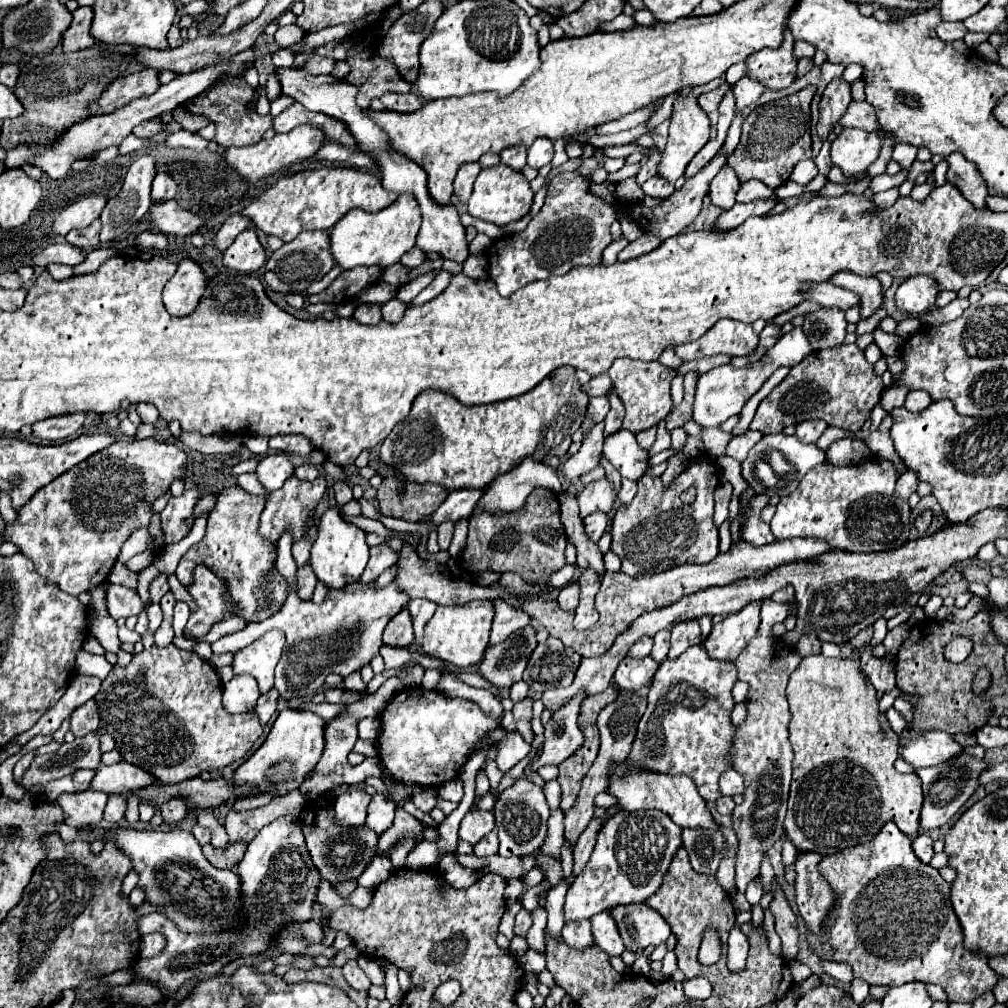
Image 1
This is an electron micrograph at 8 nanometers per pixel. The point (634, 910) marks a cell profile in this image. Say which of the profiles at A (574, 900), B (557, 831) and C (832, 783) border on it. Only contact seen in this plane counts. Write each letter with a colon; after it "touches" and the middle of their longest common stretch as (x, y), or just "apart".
A: touches (626, 903)
B: apart
C: apart

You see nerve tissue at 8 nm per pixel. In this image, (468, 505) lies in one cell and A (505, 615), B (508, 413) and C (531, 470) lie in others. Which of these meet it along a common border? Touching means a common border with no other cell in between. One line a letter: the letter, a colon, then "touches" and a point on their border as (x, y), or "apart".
A: apart
B: touches (467, 488)
C: touches (481, 498)

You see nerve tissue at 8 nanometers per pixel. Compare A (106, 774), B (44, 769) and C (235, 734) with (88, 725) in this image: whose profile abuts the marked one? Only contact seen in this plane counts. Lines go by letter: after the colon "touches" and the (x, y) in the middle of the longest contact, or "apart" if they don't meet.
A: apart
B: touches (86, 733)
C: touches (98, 710)

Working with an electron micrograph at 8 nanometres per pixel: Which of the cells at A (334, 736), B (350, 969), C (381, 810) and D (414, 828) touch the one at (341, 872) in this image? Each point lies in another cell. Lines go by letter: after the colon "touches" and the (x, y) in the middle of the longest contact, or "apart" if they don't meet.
A: touches (328, 790)
B: apart
C: touches (372, 829)
D: touches (377, 845)

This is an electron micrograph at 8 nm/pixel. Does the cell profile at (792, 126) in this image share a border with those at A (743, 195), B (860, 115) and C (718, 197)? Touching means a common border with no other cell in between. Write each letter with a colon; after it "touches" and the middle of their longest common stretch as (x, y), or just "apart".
A: touches (759, 181)
B: apart
C: touches (734, 172)

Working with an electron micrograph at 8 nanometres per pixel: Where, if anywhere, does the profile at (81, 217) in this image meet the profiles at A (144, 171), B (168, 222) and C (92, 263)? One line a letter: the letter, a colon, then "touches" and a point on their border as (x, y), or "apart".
A: touches (103, 208)
B: apart
C: apart

